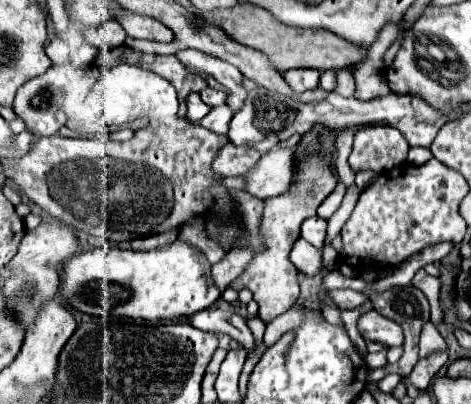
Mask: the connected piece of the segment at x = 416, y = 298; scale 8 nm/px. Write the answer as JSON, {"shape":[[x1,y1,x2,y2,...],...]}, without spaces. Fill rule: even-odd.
{"shape":[[413,284,409,286,395,286,395,288,389,288,387,292,367,292,367,296,371,298,373,306,377,312,381,312,385,318,391,318,393,322,397,322,401,328,403,328,403,334,405,334,405,352,401,356,401,360,396,364,388,363,385,367,380,369,368,369,367,382,378,382,388,374,401,374,401,376,409,376,409,372,413,370,413,366,417,364,419,360,419,332,421,332,421,326,429,320,429,302,425,298,425,294,415,288]]}

